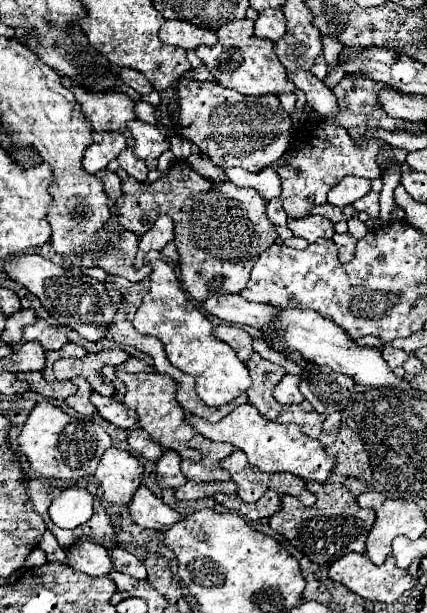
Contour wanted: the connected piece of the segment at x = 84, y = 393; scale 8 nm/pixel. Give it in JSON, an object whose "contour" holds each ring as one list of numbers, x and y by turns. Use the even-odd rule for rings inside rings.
{"contour":[[74,377,72,379,72,383,78,387,78,391,76,391,76,395,72,395,72,397,68,397,66,399,66,403,72,407,72,409,76,409,80,415,92,415,92,413,96,413,96,407,90,403,90,393,92,393,92,387,88,385,88,381,84,379,84,377]]}

